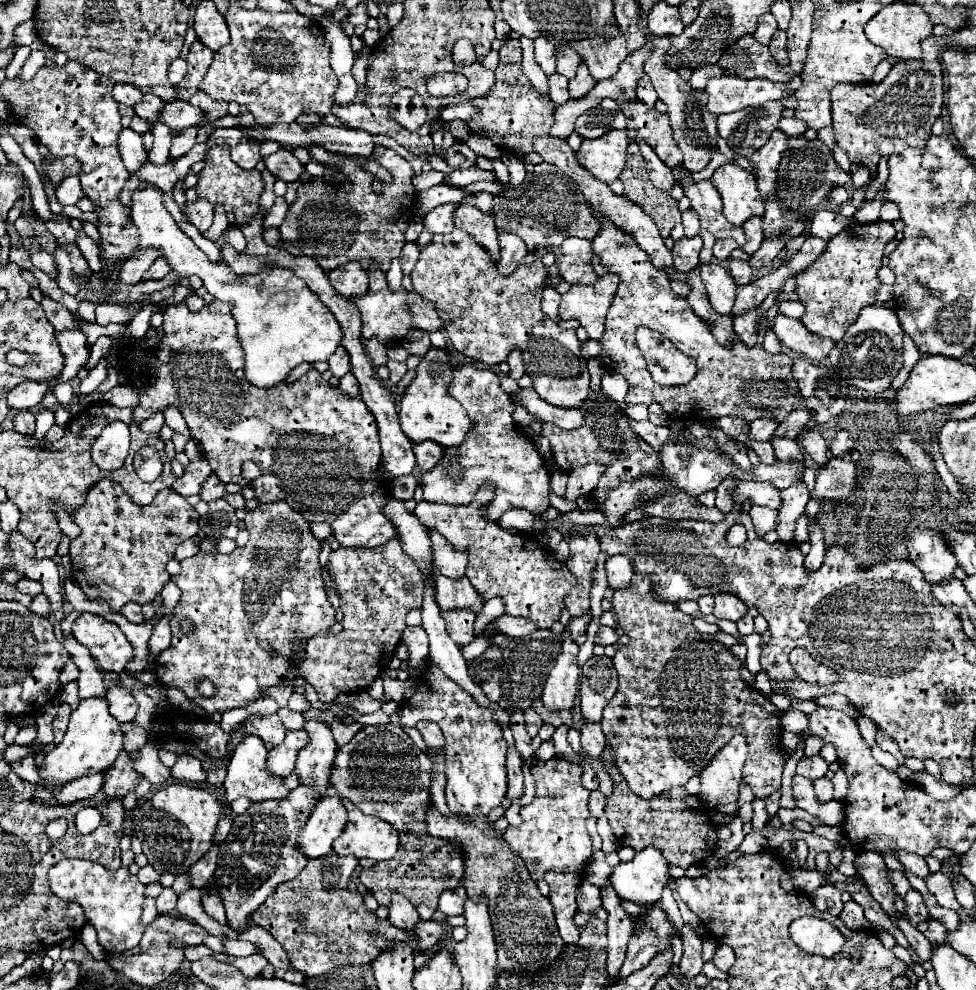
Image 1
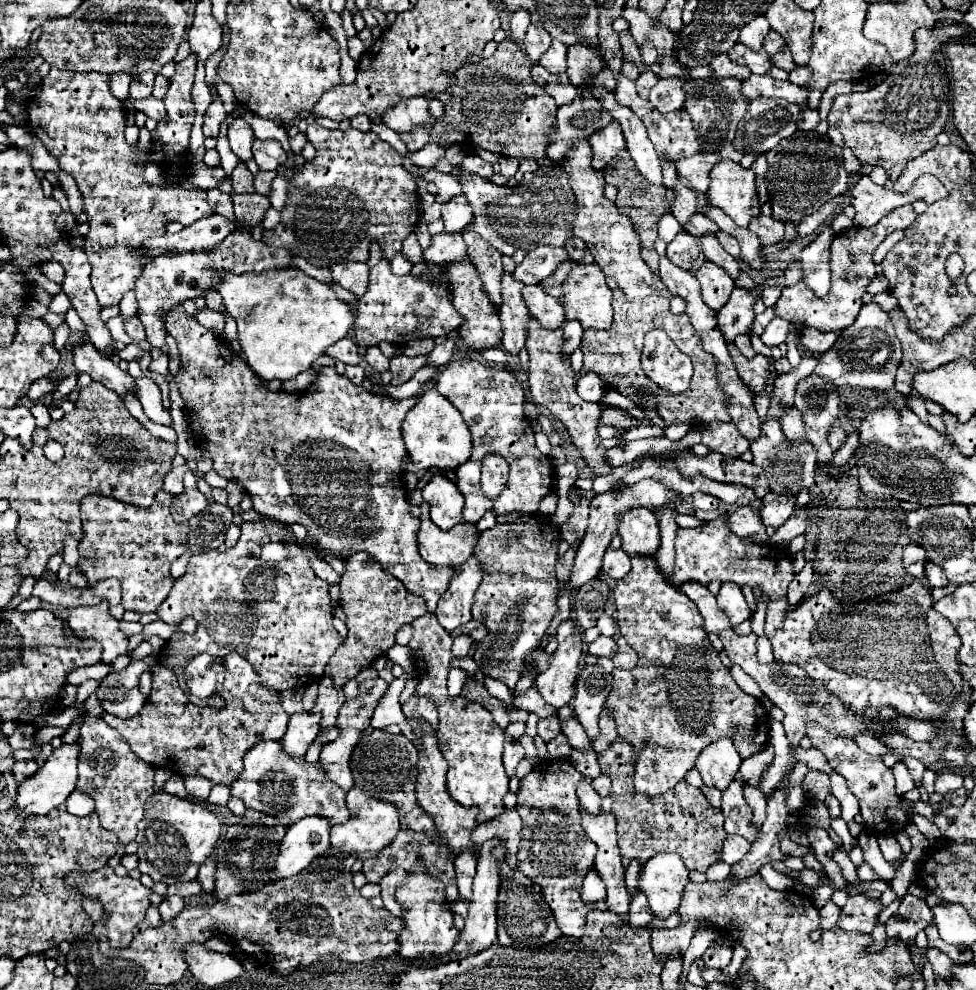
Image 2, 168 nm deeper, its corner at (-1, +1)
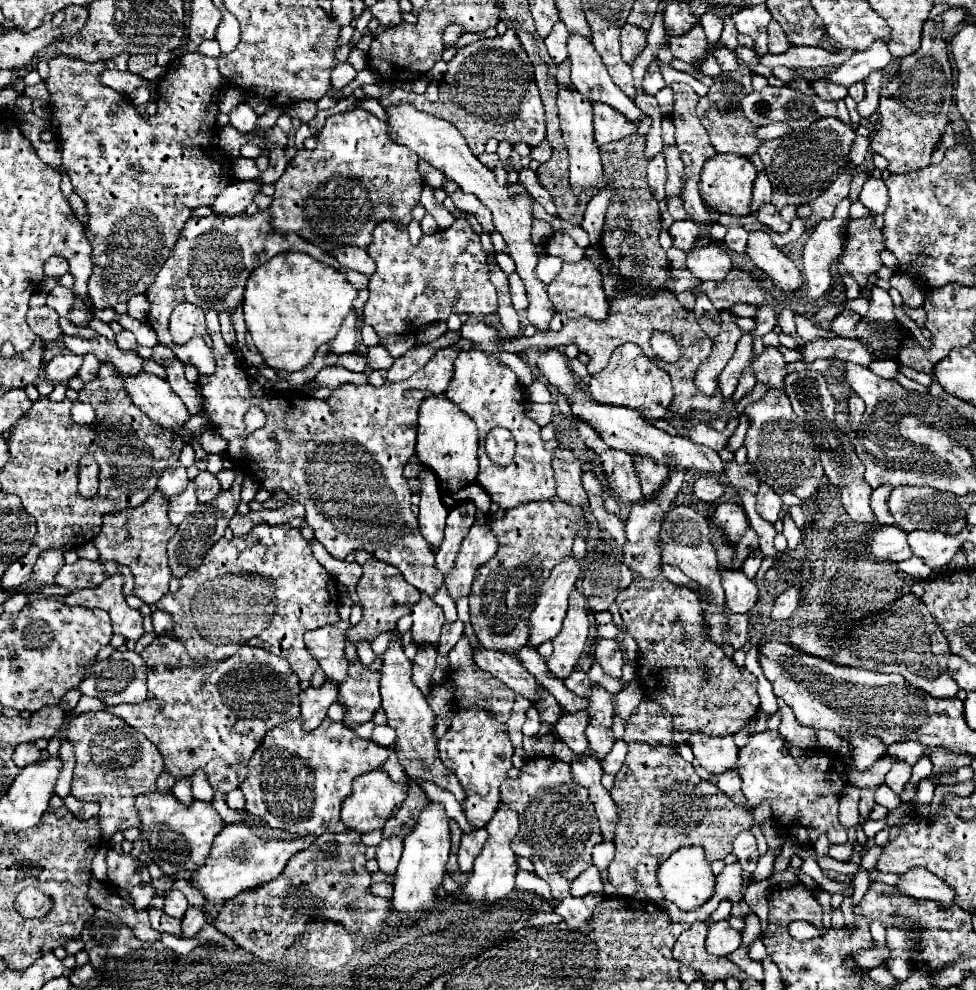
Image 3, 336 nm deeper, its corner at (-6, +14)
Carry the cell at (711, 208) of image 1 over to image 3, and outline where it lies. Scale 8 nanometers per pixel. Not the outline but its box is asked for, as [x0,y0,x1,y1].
[746,230,802,292]

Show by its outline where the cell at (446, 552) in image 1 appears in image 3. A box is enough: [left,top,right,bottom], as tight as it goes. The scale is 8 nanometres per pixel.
[418,470,446,548]

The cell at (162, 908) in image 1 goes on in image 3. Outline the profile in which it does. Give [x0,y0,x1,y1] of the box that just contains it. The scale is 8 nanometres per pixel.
[164,890,188,920]

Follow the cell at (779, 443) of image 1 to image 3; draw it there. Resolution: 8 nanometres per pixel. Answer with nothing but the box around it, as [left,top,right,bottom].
[744,390,824,498]

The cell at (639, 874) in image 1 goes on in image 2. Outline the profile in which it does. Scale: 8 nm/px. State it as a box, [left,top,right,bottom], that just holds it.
[639,853,689,919]

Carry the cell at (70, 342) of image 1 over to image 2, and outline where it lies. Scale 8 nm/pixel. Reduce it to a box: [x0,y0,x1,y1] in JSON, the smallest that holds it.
[73,343,137,399]

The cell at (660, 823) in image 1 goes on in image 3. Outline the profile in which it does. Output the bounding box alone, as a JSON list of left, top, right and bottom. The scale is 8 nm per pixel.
[608,698,752,902]

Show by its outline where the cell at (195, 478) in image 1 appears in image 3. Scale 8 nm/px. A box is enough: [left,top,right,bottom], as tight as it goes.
[158,462,188,496]

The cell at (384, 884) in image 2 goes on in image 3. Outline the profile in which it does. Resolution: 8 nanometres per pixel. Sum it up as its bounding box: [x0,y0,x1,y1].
[376,838,402,876]

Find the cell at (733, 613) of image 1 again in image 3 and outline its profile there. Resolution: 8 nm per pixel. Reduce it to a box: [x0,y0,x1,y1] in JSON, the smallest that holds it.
[722,570,758,612]

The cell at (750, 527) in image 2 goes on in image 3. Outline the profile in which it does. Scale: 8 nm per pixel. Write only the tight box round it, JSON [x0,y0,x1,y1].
[712,502,750,542]

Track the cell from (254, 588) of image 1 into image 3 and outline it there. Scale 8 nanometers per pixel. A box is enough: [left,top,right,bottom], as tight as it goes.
[156,524,340,680]

